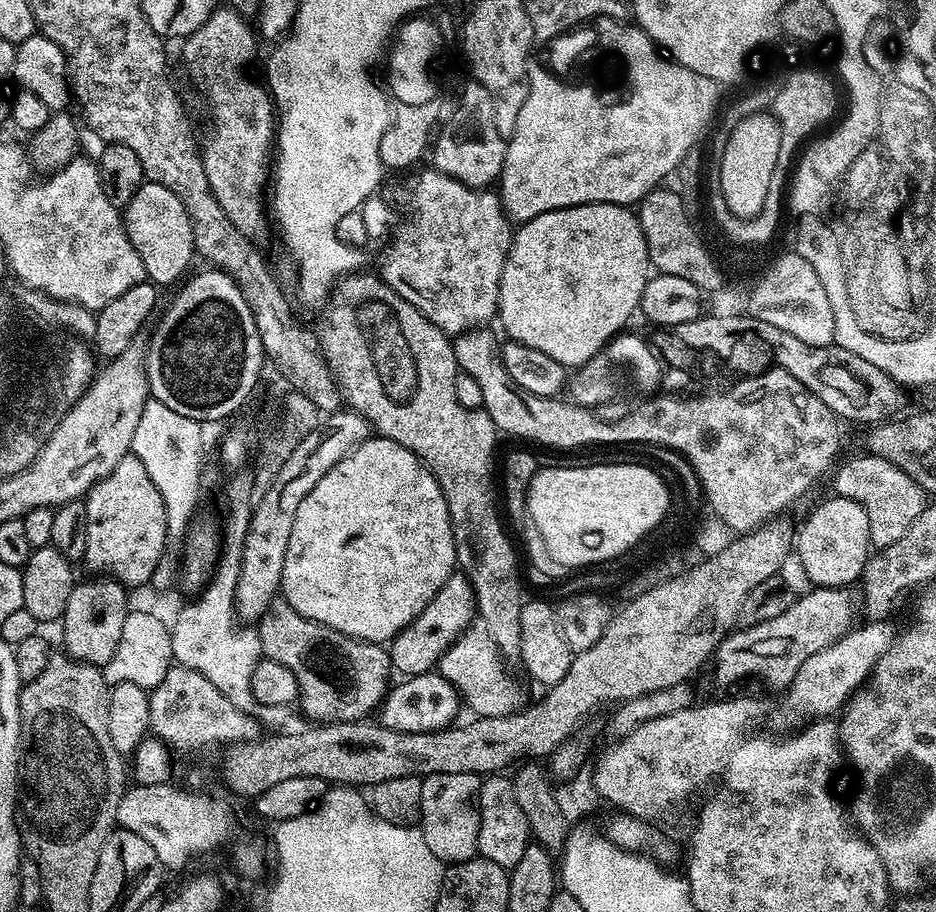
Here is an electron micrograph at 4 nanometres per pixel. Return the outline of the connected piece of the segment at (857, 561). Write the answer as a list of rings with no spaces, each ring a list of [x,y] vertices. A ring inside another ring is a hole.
[[[829,495],[829,500],[824,500],[804,520],[804,525],[799,525],[794,536],[794,556],[800,559],[800,568],[812,579],[811,583],[818,588],[848,588],[852,583],[859,581],[864,575],[864,567],[872,548],[870,538],[870,521],[866,518],[866,510],[858,506],[850,498]]]

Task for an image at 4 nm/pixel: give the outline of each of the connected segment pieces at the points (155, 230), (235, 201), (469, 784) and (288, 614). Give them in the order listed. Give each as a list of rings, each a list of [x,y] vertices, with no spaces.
[[[145,182],[122,209],[122,215],[130,246],[134,246],[134,250],[138,250],[138,258],[142,258],[145,277],[157,286],[175,285],[189,271],[187,268],[192,264],[192,256],[197,255],[188,207],[180,201],[178,194],[174,194],[174,190]]]
[[[218,6],[208,15],[206,22],[198,26],[198,30],[194,30],[186,37],[183,44],[184,64],[188,67],[188,76],[192,79],[193,86],[208,99],[208,112],[212,115],[212,129],[209,130],[204,144],[202,140],[202,147],[198,152],[206,174],[206,182],[212,191],[212,198],[218,202],[222,214],[226,214],[226,218],[230,218],[230,222],[234,222],[234,226],[238,226],[238,230],[242,230],[244,236],[259,238],[264,232],[264,216],[266,220],[262,193],[270,176],[277,121],[274,119],[273,97],[261,85],[260,89],[240,73],[239,64],[250,63],[252,55],[256,52],[255,39],[257,40],[257,37],[254,35],[253,25],[241,16],[236,8]]]
[[[477,773],[470,774],[430,774],[422,779],[422,806],[418,827],[426,838],[426,846],[445,865],[457,864],[473,860],[478,855],[478,822],[480,809],[477,804],[480,795],[481,777]]]
[[[277,598],[270,602],[266,614],[258,621],[263,655],[274,662],[282,662],[293,671],[300,687],[299,707],[305,717],[316,722],[350,722],[371,717],[384,703],[390,685],[394,680],[392,660],[384,644],[372,644],[369,640],[359,640],[342,634],[325,624],[307,620],[290,606],[290,602]]]

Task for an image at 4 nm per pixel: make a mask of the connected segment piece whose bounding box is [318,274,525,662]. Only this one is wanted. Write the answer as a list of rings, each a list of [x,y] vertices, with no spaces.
[[[353,274],[351,276],[345,276],[342,280],[338,280],[335,288],[332,289],[331,296],[326,301],[326,307],[323,309],[323,311],[325,310],[324,321],[320,324],[320,332],[318,328],[319,350],[323,353],[324,363],[340,388],[343,403],[351,411],[362,414],[362,418],[368,420],[371,431],[377,437],[385,440],[393,440],[402,446],[406,446],[406,450],[414,453],[434,474],[434,478],[446,498],[446,506],[450,514],[452,533],[454,534],[454,546],[456,547],[456,563],[459,571],[463,572],[464,577],[470,582],[470,586],[474,592],[476,616],[482,622],[486,622],[487,628],[490,629],[490,634],[494,634],[494,646],[498,646],[498,650],[505,661],[519,661],[522,654],[522,606],[524,605],[525,597],[523,595],[520,596],[520,572],[516,569],[516,552],[512,549],[512,544],[508,541],[507,534],[504,533],[504,530],[506,531],[506,524],[502,519],[501,509],[498,507],[498,492],[496,494],[495,490],[492,489],[492,455],[496,452],[496,437],[498,437],[496,426],[482,407],[467,408],[466,406],[462,406],[461,402],[458,402],[458,397],[455,394],[455,378],[458,373],[458,367],[455,360],[453,341],[450,339],[449,333],[430,323],[417,308],[410,306],[410,302],[406,302],[406,298],[402,298],[391,286],[385,284],[379,275],[364,275]]]

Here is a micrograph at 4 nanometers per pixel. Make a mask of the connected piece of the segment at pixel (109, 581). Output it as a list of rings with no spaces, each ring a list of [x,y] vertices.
[[[96,574],[93,580],[81,579],[70,590],[70,602],[62,617],[64,624],[64,648],[67,655],[87,664],[105,666],[118,650],[122,637],[122,626],[130,611],[128,604],[129,589],[119,580],[107,574]]]

